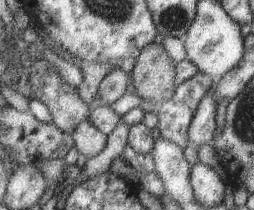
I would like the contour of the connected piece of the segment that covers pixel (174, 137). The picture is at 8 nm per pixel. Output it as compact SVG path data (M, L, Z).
M197 73L175 87L173 96L156 105L160 138L183 150L189 145L188 126L202 96L214 85L208 74Z

